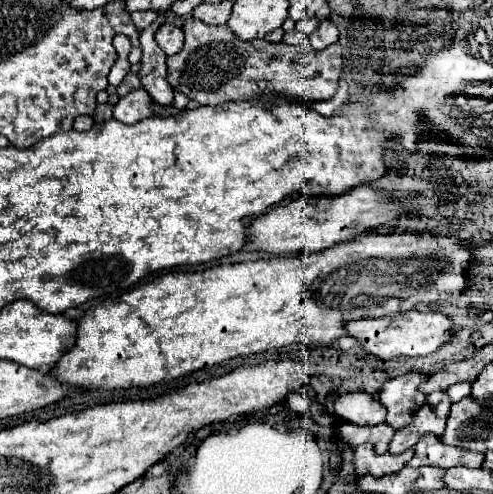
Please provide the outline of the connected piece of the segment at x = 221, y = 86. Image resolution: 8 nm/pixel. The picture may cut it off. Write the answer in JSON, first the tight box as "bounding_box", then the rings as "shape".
{"bounding_box":[167,16,341,106],"shape":[[[189,16],[183,24],[185,46],[175,56],[167,58],[167,80],[187,98],[217,106],[231,100],[267,100],[271,94],[283,94],[287,98],[311,98],[329,100],[341,76],[341,46],[331,44],[323,50],[313,50],[309,42],[291,46],[285,42],[271,44],[267,40],[245,42],[239,40],[229,26],[209,26]]]}

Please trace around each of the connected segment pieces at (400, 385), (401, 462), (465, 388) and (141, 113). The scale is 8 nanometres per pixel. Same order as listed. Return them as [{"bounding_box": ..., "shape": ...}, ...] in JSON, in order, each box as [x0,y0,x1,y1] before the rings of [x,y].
[{"bounding_box":[379,372,427,428],"shape":[[[409,372],[385,382],[379,392],[381,404],[387,408],[385,422],[395,428],[403,428],[411,422],[411,416],[425,404],[427,394],[419,390],[419,384],[425,382],[427,374]]]},{"bounding_box":[355,444,415,478],"shape":[[[359,444],[355,450],[355,468],[357,468],[357,476],[365,476],[365,474],[373,474],[375,478],[381,476],[389,476],[389,474],[397,474],[401,468],[405,468],[405,464],[413,458],[415,450],[409,448],[403,454],[377,454],[373,450],[373,444]]]},{"bounding_box":[447,382,471,402],"shape":[[[461,382],[461,384],[455,384],[455,386],[451,386],[451,388],[447,390],[447,394],[449,394],[449,398],[451,398],[453,402],[457,402],[457,400],[465,398],[467,394],[471,394],[471,382]]]},{"bounding_box":[113,88,153,124],"shape":[[[143,88],[125,94],[113,108],[113,116],[123,124],[137,124],[139,120],[151,114],[153,114],[153,100]]]}]

